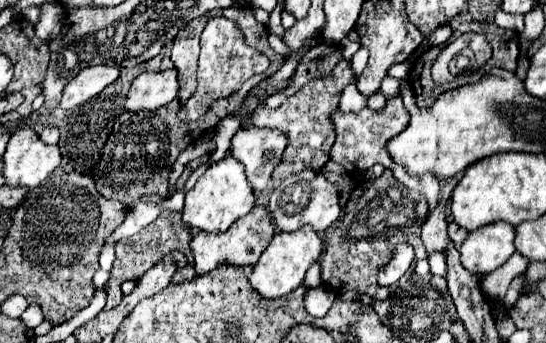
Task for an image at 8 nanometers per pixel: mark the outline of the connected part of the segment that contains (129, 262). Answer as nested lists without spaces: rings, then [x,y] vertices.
[[[164,209],[162,211],[162,223],[156,221],[152,227],[146,227],[142,229],[142,233],[134,235],[132,239],[128,241],[118,241],[116,247],[116,259],[114,259],[114,267],[110,271],[110,281],[106,283],[106,295],[108,295],[108,301],[106,301],[106,307],[104,309],[112,309],[116,307],[120,301],[122,301],[122,289],[120,285],[124,281],[130,281],[130,279],[140,279],[154,263],[158,263],[164,255],[168,255],[170,251],[182,251],[186,257],[188,257],[188,265],[194,261],[192,257],[192,251],[190,251],[190,235],[188,235],[188,227],[182,223],[180,219],[180,213],[174,213],[174,211],[168,211]]]

